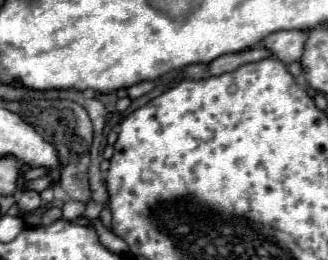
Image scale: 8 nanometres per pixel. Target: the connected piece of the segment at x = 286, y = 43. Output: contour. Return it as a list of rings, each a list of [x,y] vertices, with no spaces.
[[[299,29],[277,31],[277,33],[271,33],[267,39],[263,39],[263,47],[267,47],[283,63],[293,63],[293,61],[301,59],[307,37],[309,37],[309,33],[299,31]]]

